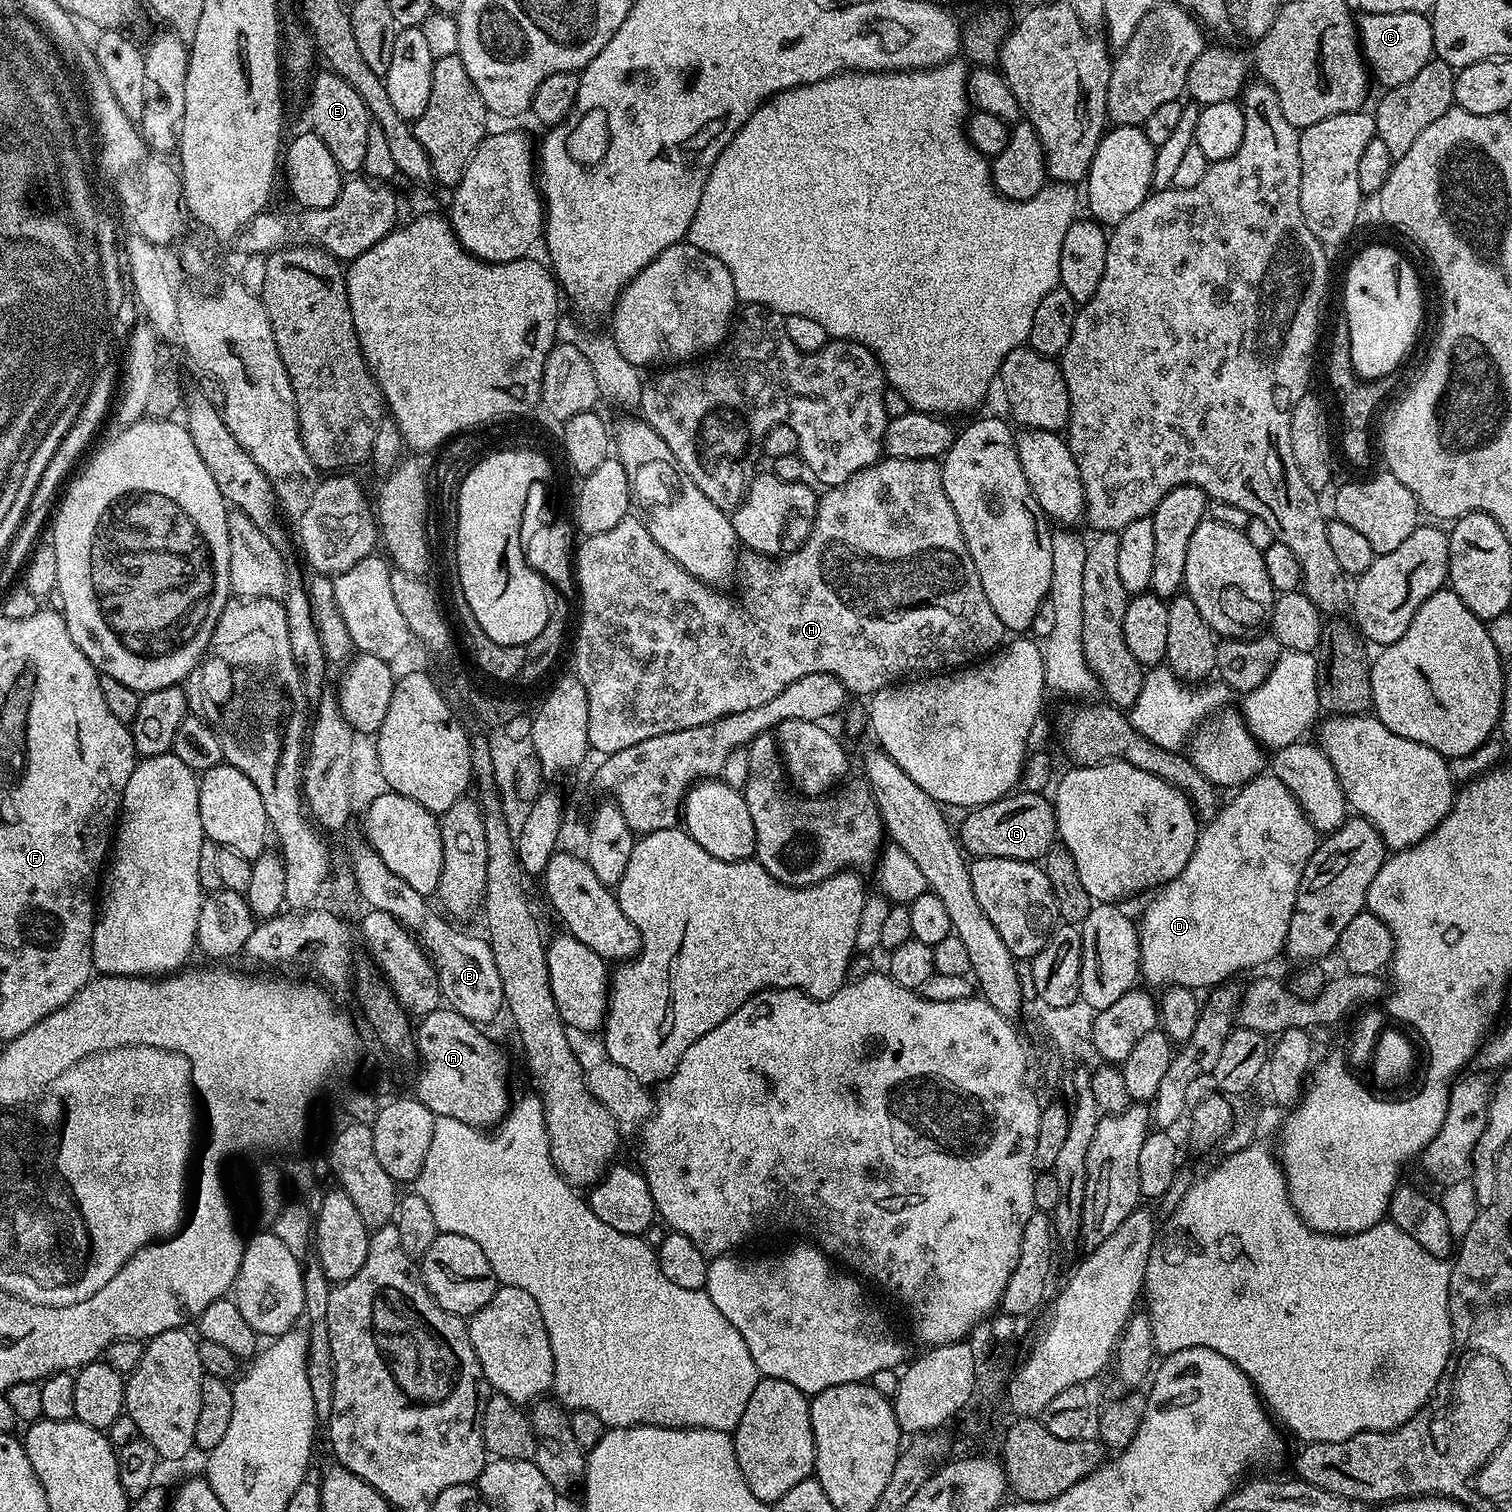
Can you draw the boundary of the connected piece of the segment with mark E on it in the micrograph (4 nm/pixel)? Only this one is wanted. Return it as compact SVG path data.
M323 70L312 80L312 93L308 96L308 116L312 119L311 131L330 150L334 162L338 162L341 173L356 174L363 169L366 160L366 134L370 134L373 119L368 115L366 102L338 73Z

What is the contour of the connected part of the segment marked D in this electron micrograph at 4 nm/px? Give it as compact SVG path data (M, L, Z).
M1261 774L1248 781L1235 793L1232 801L1225 803L1220 811L1199 829L1194 846L1194 854L1190 854L1190 862L1175 876L1170 883L1163 885L1151 897L1152 901L1144 908L1144 917L1138 920L1140 934L1140 976L1143 983L1152 990L1163 990L1169 986L1179 986L1193 990L1211 990L1225 982L1231 981L1238 972L1247 968L1256 968L1259 964L1268 964L1276 955L1284 952L1286 934L1290 930L1290 918L1296 909L1296 891L1300 885L1302 874L1310 862L1318 843L1316 828L1308 820L1302 806L1273 774Z

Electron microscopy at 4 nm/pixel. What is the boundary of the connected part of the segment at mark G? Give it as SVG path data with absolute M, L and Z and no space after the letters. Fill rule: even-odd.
M1013 791L1000 800L983 804L981 808L973 808L968 816L958 824L958 839L967 855L972 858L989 856L990 858L1014 858L1015 860L1039 861L1050 850L1050 846L1057 843L1056 810L1051 799L1039 792Z

